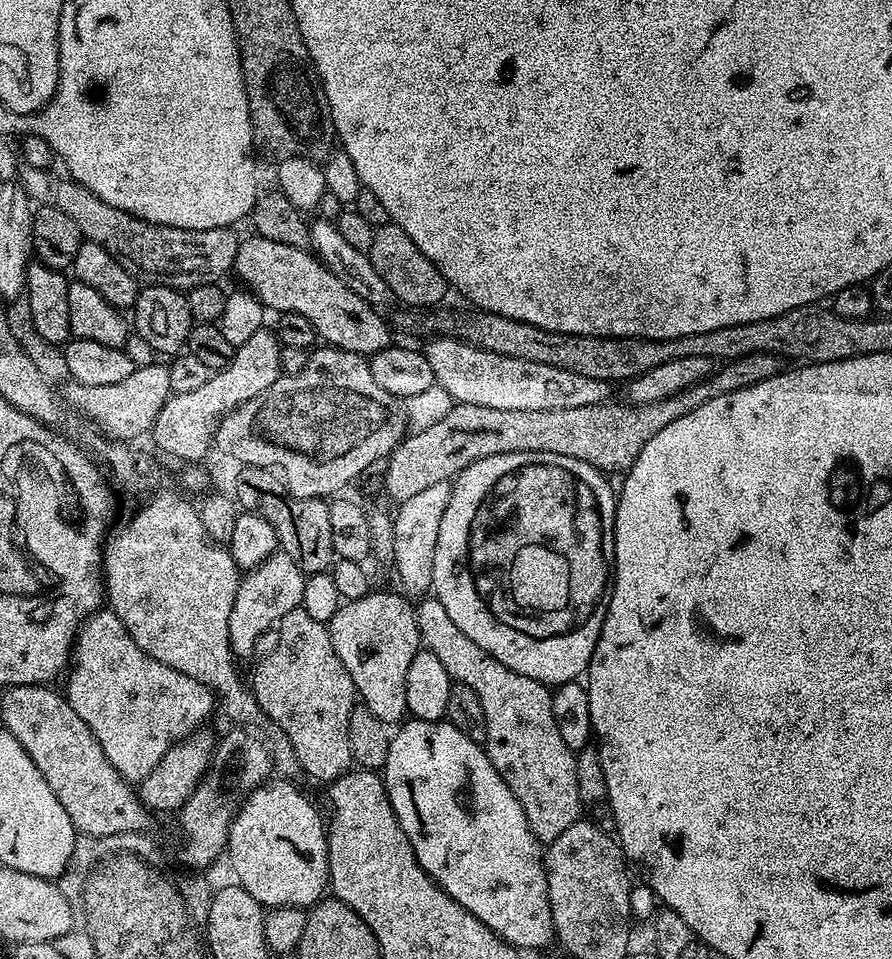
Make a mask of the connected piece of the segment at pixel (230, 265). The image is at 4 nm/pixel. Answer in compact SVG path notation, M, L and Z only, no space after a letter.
M47 167L22 168L18 183L27 192L29 200L62 210L62 214L70 214L70 218L78 222L80 235L87 243L102 246L129 274L145 285L165 284L187 290L223 281L223 276L233 271L240 240L232 228L178 230L174 226L158 226L134 218L126 214L126 210L110 206L110 202L102 202L98 194L86 190L86 186L67 175L55 176Z

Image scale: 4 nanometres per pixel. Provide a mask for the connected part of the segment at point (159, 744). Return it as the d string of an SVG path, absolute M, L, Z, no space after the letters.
M97 610L80 625L74 651L70 657L70 667L67 669L68 692L66 699L70 706L74 706L74 714L86 722L86 726L98 738L106 758L129 782L145 780L162 762L166 750L177 740L185 740L193 732L201 731L205 727L204 719L218 704L212 689L202 682L158 662L158 658L150 658L141 650L134 638L122 626L122 622L110 610Z

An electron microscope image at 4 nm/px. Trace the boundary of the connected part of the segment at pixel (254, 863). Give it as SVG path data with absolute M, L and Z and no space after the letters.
M276 778L255 788L241 804L228 835L226 856L232 859L232 868L237 876L235 879L265 909L282 906L307 909L325 895L330 884L325 821L322 816L320 820L315 806L292 784L295 783Z

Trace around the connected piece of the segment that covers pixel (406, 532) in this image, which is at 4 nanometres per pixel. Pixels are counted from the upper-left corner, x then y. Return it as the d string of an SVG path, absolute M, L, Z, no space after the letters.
M443 480L397 505L398 510L395 518L393 516L390 526L390 538L394 543L393 563L394 570L397 570L403 586L401 589L409 597L416 598L425 595L431 589L438 529L441 526L442 516L445 514L446 504L450 500L451 493L451 483Z

